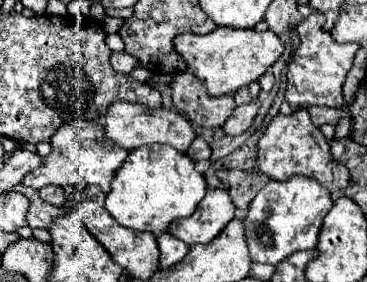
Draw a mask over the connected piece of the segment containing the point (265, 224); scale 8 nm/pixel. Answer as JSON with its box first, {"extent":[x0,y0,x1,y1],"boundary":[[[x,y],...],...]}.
{"extent":[244,176,332,264],"boundary":[[[294,176],[286,182],[270,180],[250,202],[250,210],[244,218],[250,258],[254,262],[278,264],[298,250],[314,250],[318,246],[318,234],[324,216],[330,212],[330,208],[332,208],[330,192],[314,178]]]}

